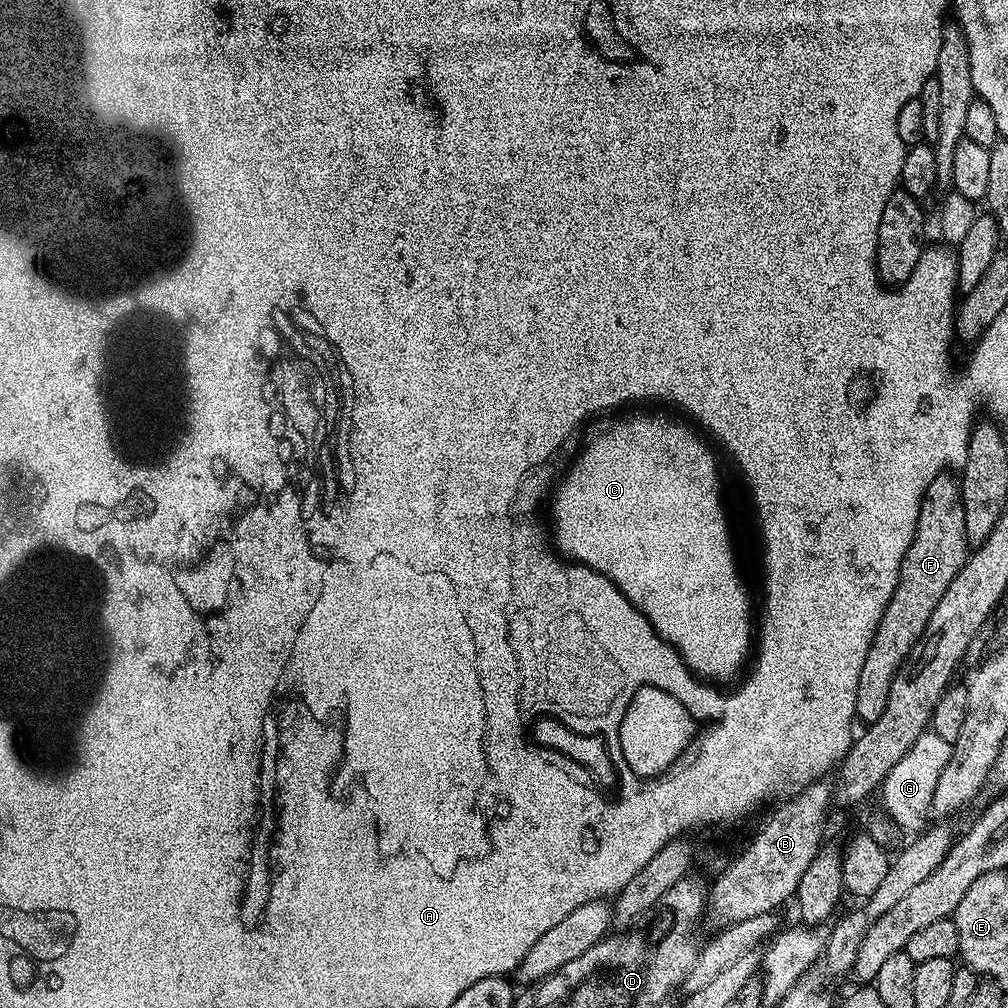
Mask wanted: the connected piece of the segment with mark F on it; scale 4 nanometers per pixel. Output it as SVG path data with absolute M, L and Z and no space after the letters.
M941 474L924 492L916 533L910 542L910 550L906 550L906 558L902 558L898 586L882 614L882 622L878 622L866 662L862 662L862 674L858 674L857 717L874 718L886 710L886 698L890 698L890 682L894 682L894 674L898 674L922 630L926 630L926 622L930 622L934 606L938 606L942 594L946 594L946 586L954 582L969 555L959 479L952 474Z

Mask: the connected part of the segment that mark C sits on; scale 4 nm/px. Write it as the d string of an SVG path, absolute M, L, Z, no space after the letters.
M640 412L637 416L620 415L624 414L597 419L591 425L593 428L589 432L587 429L586 439L578 455L563 473L559 483L555 485L556 497L552 500L552 528L550 524L550 536L555 547L569 561L587 564L589 568L600 572L617 586L636 584L634 600L639 605L640 612L659 636L667 637L668 632L672 632L670 643L684 661L688 660L688 652L750 652L754 644L752 600L748 597L748 584L744 581L744 572L740 569L739 558L736 557L736 540L732 537L732 524L728 521L728 512L724 509L724 496L720 493L720 468L716 465L715 454L712 453L713 445L695 427L687 428L686 425L679 424L676 420L667 420L664 416L651 416L648 412Z

